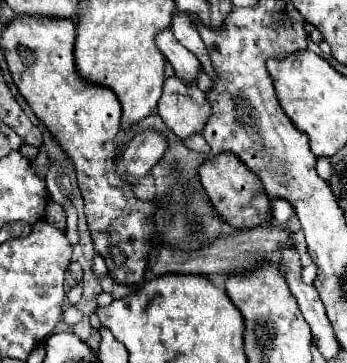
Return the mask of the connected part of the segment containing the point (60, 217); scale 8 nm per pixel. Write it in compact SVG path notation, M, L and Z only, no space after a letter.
M51 200L49 204L47 204L47 210L45 210L45 220L47 222L53 222L59 230L65 230L65 210L63 210L63 206L61 204L57 204L55 200Z

